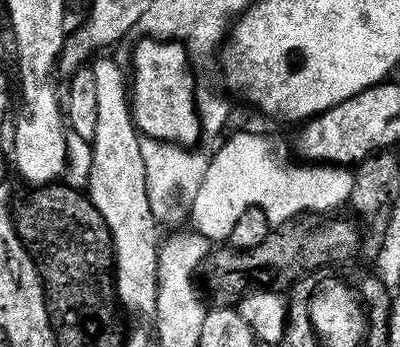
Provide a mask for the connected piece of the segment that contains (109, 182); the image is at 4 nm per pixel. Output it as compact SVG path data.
M99 60L93 64L93 71L97 82L97 134L91 144L92 172L85 192L109 230L115 230L118 240L119 265L115 268L118 303L135 316L151 318L158 310L161 238L146 188L144 145L131 116L129 86L122 70L111 60Z

